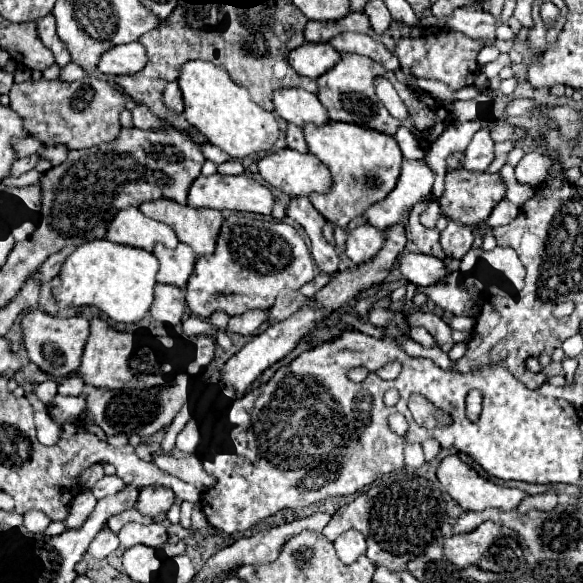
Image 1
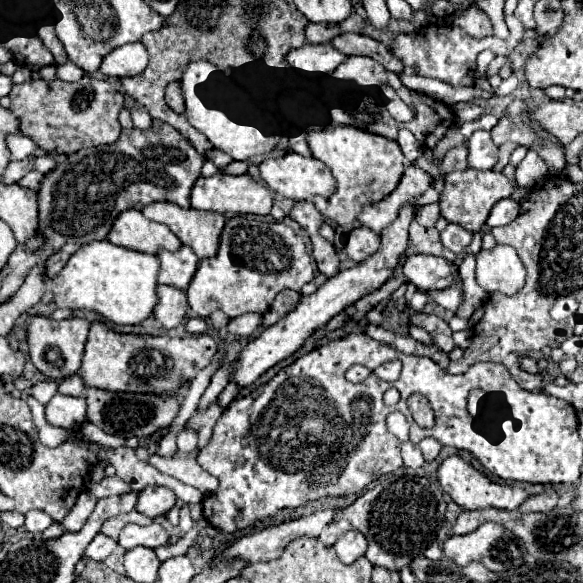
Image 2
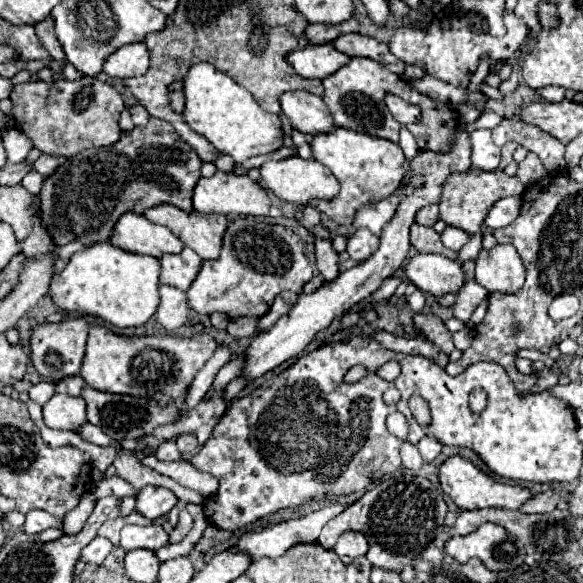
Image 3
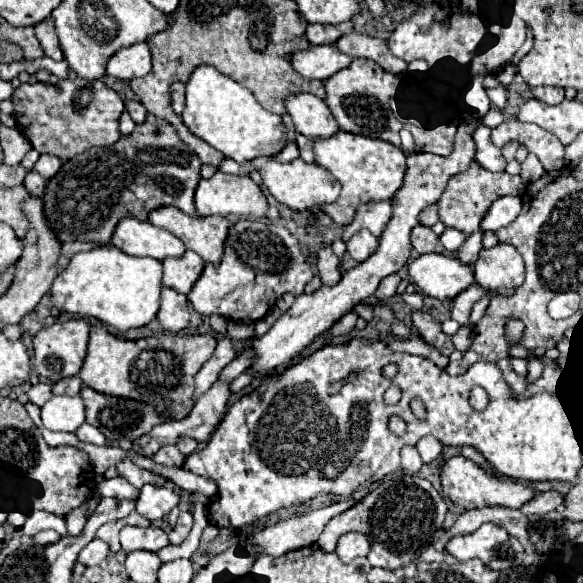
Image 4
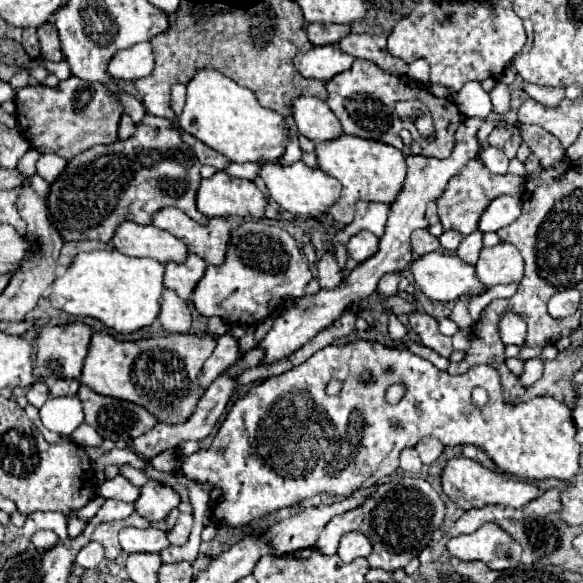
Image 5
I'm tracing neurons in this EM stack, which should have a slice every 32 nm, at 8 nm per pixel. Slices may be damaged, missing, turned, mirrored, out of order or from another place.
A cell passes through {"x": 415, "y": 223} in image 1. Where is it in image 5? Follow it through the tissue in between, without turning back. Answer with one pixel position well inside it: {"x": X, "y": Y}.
{"x": 422, "y": 243}

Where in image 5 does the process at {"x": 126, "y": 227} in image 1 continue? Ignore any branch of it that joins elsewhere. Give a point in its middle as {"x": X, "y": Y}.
{"x": 134, "y": 241}

